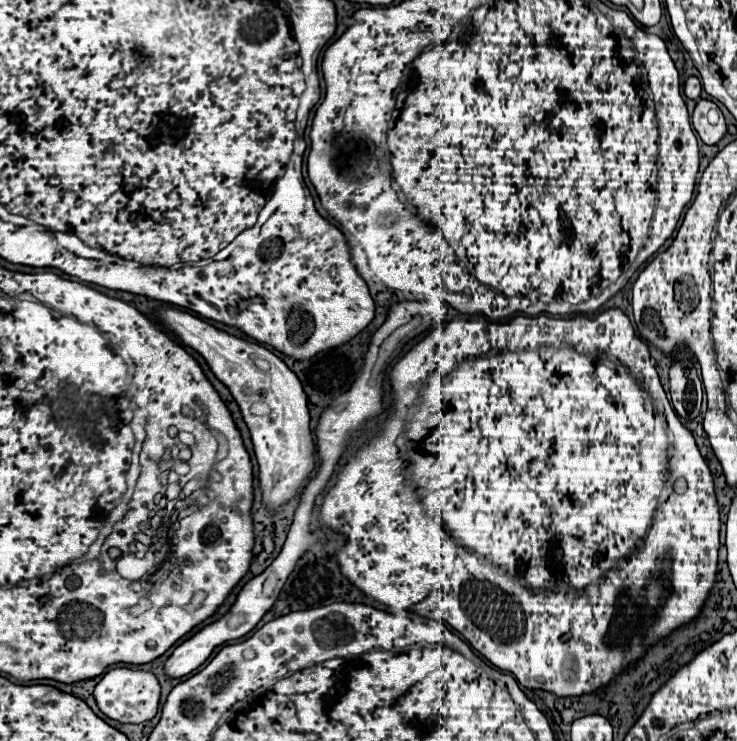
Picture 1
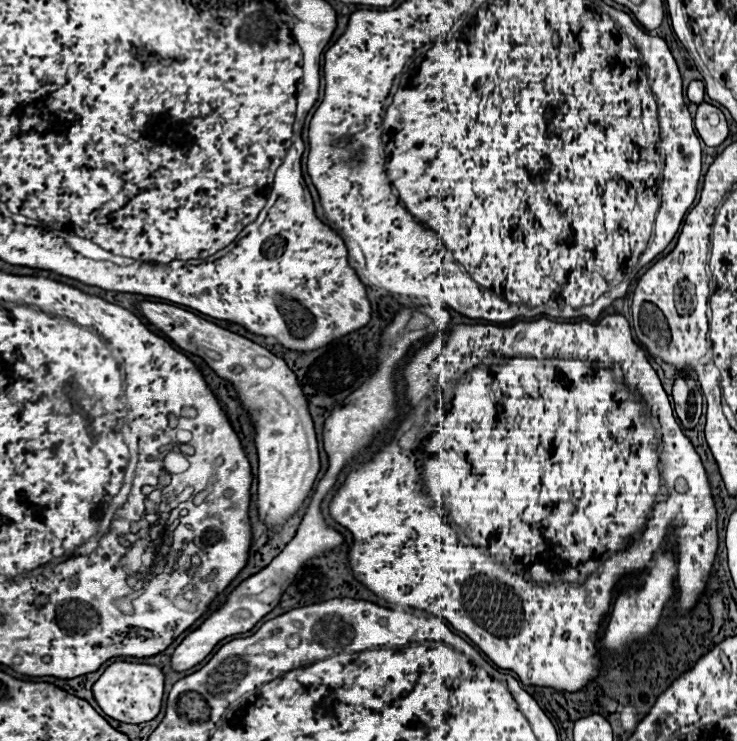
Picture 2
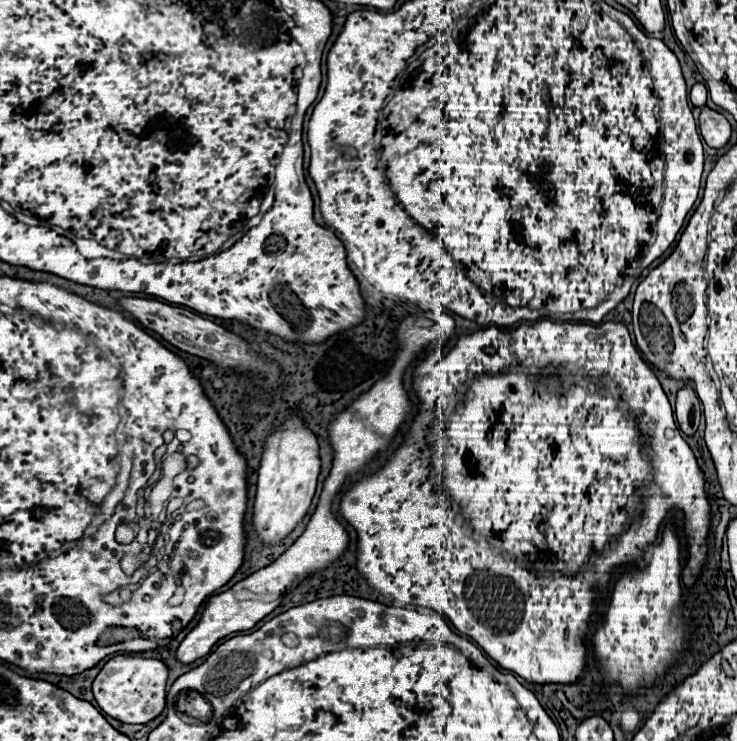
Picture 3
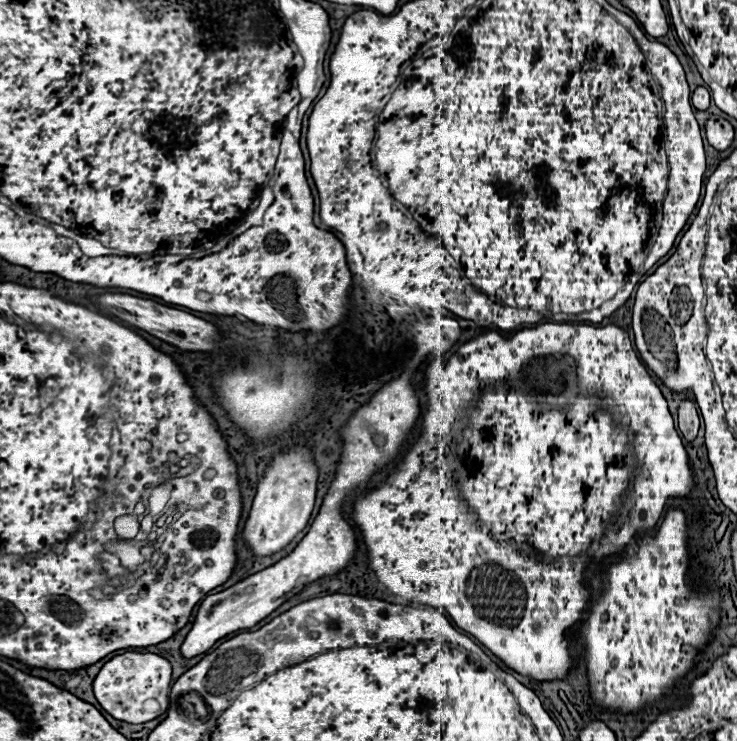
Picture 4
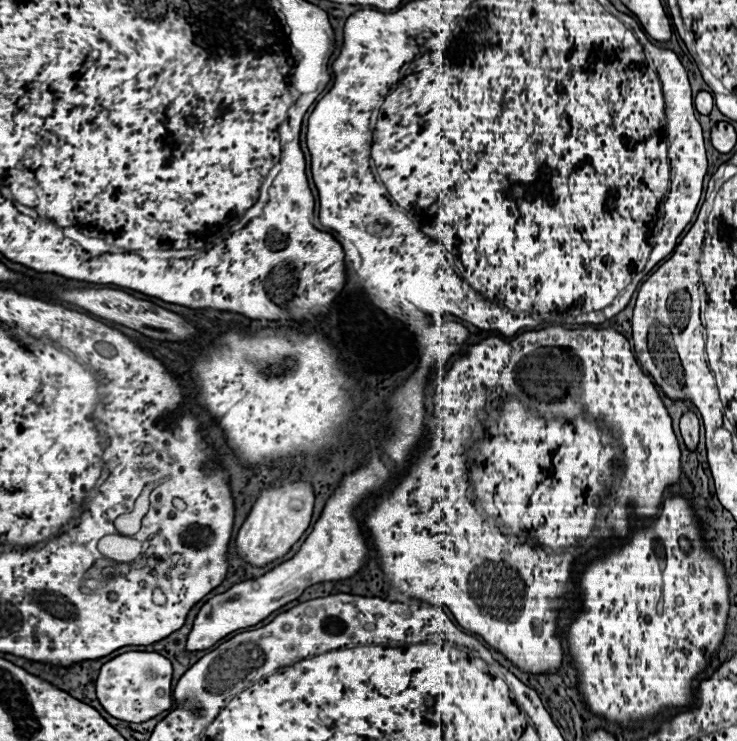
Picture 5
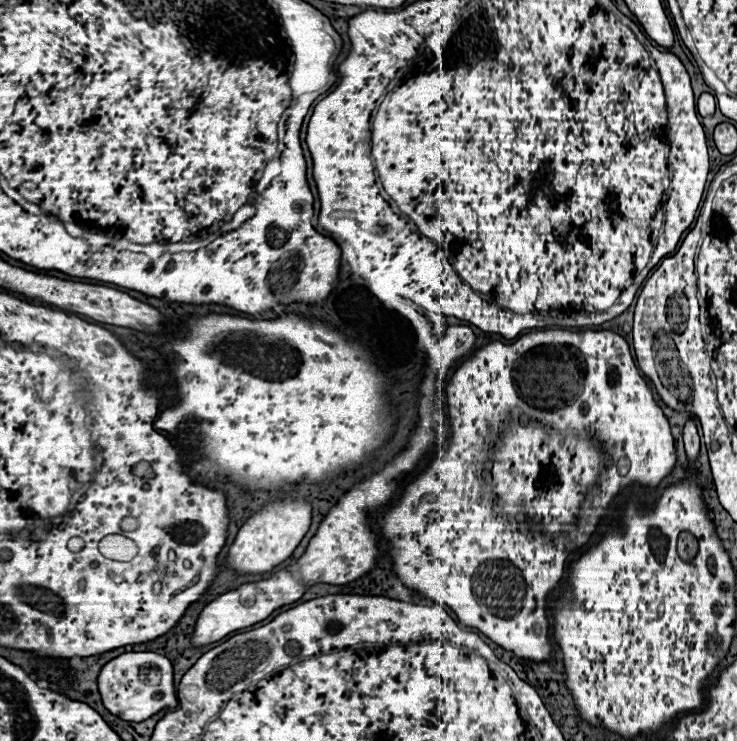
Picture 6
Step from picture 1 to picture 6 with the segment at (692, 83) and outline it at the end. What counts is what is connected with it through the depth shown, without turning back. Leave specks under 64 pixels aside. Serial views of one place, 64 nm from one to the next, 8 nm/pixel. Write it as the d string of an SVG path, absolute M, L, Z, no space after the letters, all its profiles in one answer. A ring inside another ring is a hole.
M702 94L698 98L698 112L700 116L712 116L716 110L716 100L712 94Z

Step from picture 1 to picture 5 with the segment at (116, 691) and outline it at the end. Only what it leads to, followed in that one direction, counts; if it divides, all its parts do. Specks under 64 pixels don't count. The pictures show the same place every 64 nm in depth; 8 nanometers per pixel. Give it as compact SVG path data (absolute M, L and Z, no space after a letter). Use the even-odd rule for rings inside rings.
M126 652L100 668L96 678L96 694L104 710L124 722L146 722L164 710L170 710L172 700L172 664L158 652Z

